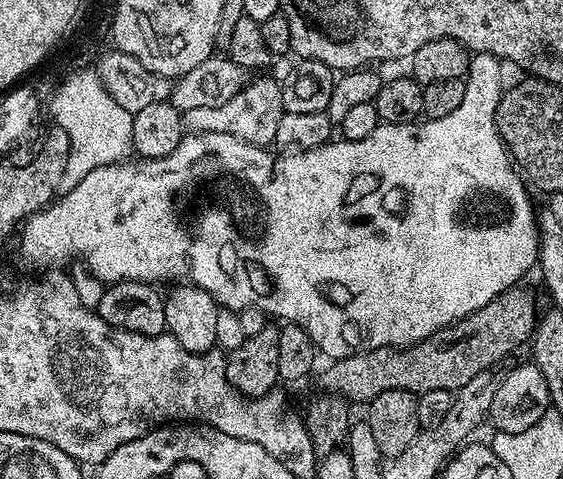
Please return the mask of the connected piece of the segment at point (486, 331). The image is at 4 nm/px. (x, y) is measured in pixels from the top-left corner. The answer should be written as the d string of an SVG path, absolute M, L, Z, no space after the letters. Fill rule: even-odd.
M516 285L508 291L502 291L495 295L489 305L477 309L464 319L457 319L447 327L442 327L437 333L433 333L425 341L414 343L412 347L392 349L382 347L376 351L360 351L357 355L350 355L344 359L328 362L323 372L320 370L319 383L324 392L329 395L339 395L342 399L352 404L366 405L373 397L377 397L383 391L409 391L418 397L430 390L447 390L456 392L459 388L469 385L473 377L481 373L491 371L494 363L502 361L506 355L511 355L523 342L530 340L535 333L537 322L537 310L535 311L535 299L527 291L522 291L522 286Z

